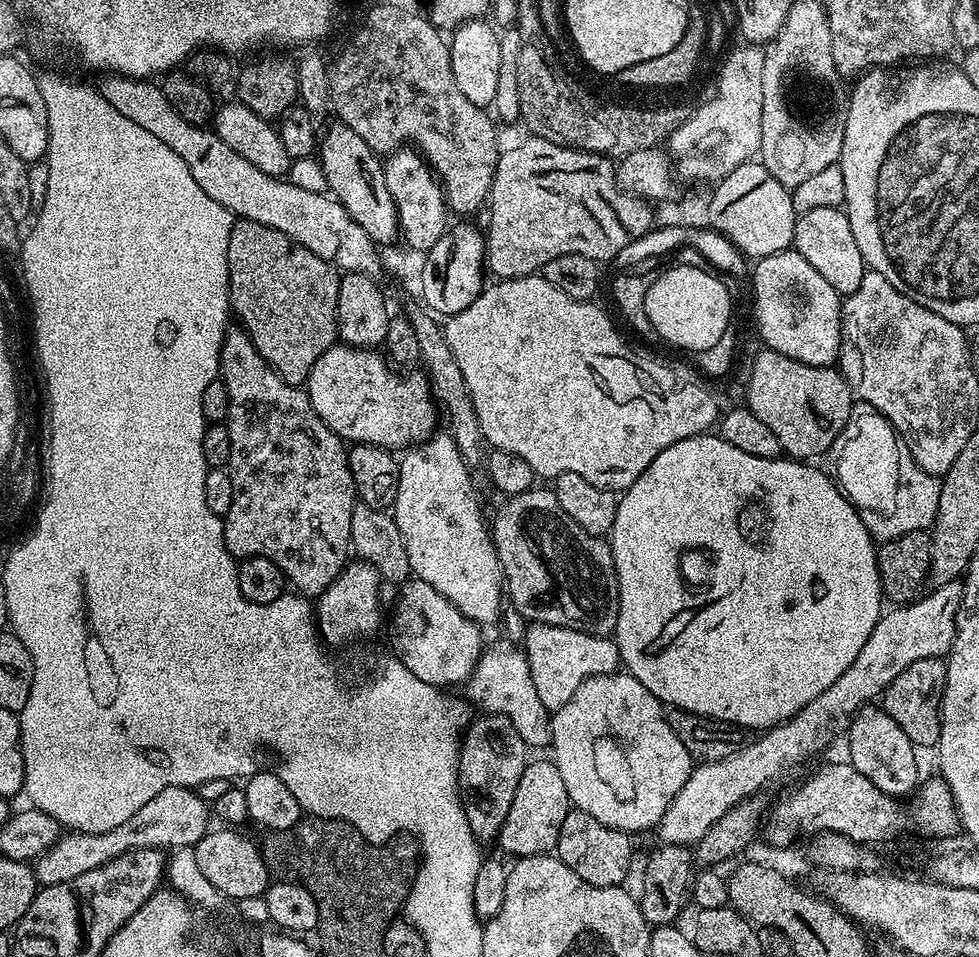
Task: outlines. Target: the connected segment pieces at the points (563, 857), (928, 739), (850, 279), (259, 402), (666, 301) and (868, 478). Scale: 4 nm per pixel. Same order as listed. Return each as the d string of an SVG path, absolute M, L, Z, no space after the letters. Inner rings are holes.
M569 809L559 840L556 843L556 855L564 865L569 866L583 881L603 888L619 887L625 883L632 862L631 837L617 828L602 825L585 811Z
M939 656L922 658L906 666L906 670L902 670L902 674L890 682L882 697L882 711L890 714L898 726L902 726L902 734L906 734L917 749L935 749L940 737L940 703L946 686L947 669L947 663Z
M821 206L818 210L799 213L792 248L802 254L802 258L806 258L806 262L810 262L810 266L814 266L814 270L818 270L818 274L830 282L830 286L834 286L841 298L854 294L854 290L862 286L866 265L862 250L858 250L858 242L854 239L854 230L850 230L850 218L843 207Z
M232 326L224 333L224 341L220 351L219 379L223 380L226 390L230 394L230 406L228 407L226 421L230 430L230 458L226 465L226 471L230 482L234 486L234 502L230 502L230 510L224 520L224 541L226 546L230 550L230 554L237 558L261 556L262 558L270 558L270 562L278 562L278 566L290 581L291 587L292 584L296 587L293 589L297 593L303 594L308 598L318 598L338 579L340 571L350 560L350 549L352 547L350 518L352 517L352 511L356 509L358 501L356 499L354 478L350 474L350 466L348 465L345 441L341 440L338 434L334 434L334 430L330 430L330 426L326 426L326 422L322 422L322 418L318 418L318 414L312 405L312 396L309 393L304 393L305 389L303 387L287 384L268 365L266 358L262 358L262 354L258 354L254 342L243 327Z
M688 264L681 268L668 268L657 280L651 281L646 290L649 329L653 333L656 331L666 343L685 348L689 354L714 346L714 342L729 331L728 319L732 316L732 296L723 284L725 281L719 275L700 268L691 268Z
M863 402L852 405L852 416L846 422L844 429L838 434L835 444L830 449L833 456L832 464L836 467L834 479L841 492L848 497L854 507L859 504L866 508L884 508L890 510L894 502L894 486L896 486L896 455L902 450L902 441L892 423L874 406Z

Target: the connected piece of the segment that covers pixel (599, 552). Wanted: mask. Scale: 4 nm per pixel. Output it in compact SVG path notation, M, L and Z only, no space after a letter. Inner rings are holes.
M534 486L528 492L523 492L517 496L509 496L503 501L504 505L496 512L496 517L490 520L490 535L492 545L496 548L496 557L500 563L502 579L506 585L506 596L510 601L511 607L515 608L518 614L524 616L525 620L534 624L549 624L550 626L566 626L574 630L582 630L589 632L595 636L611 637L616 631L616 623L618 622L618 578L614 570L614 558L612 557L612 545L605 537L588 536L586 530L582 530L582 526L578 526L578 522L574 522L574 518L570 518L570 514L566 514L566 510L562 510L562 506L558 506L558 498L555 491L548 492L541 486Z

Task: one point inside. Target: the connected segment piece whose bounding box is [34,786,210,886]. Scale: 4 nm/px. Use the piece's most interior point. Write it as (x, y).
(178, 818)

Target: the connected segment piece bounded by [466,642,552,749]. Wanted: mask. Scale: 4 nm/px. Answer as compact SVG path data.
M501 642L480 653L471 676L466 681L466 696L481 713L510 718L514 730L529 749L547 749L552 743L552 721L546 706L538 698L534 678L530 678L528 658L511 643Z

